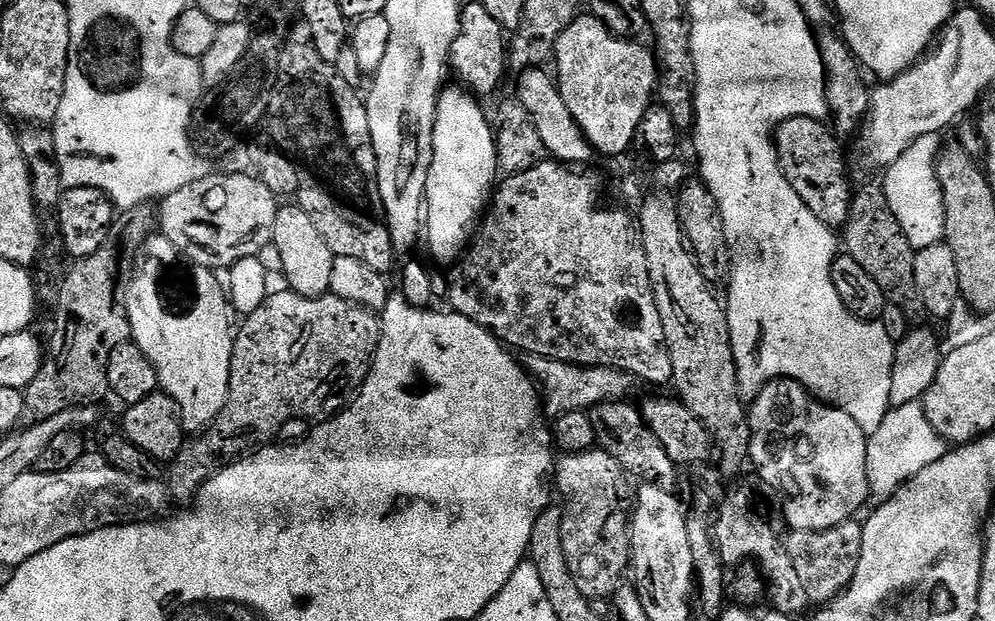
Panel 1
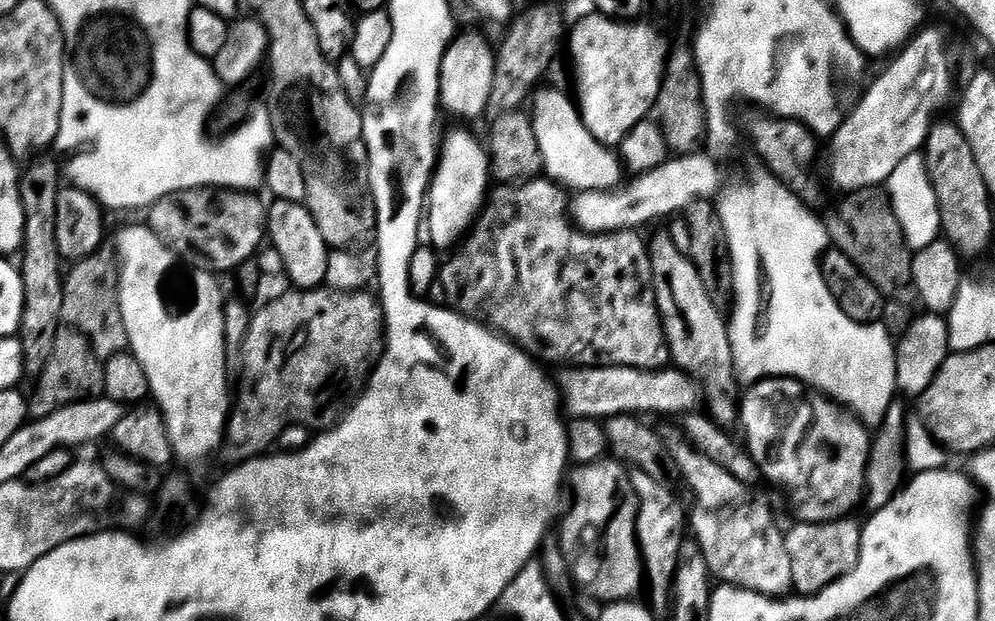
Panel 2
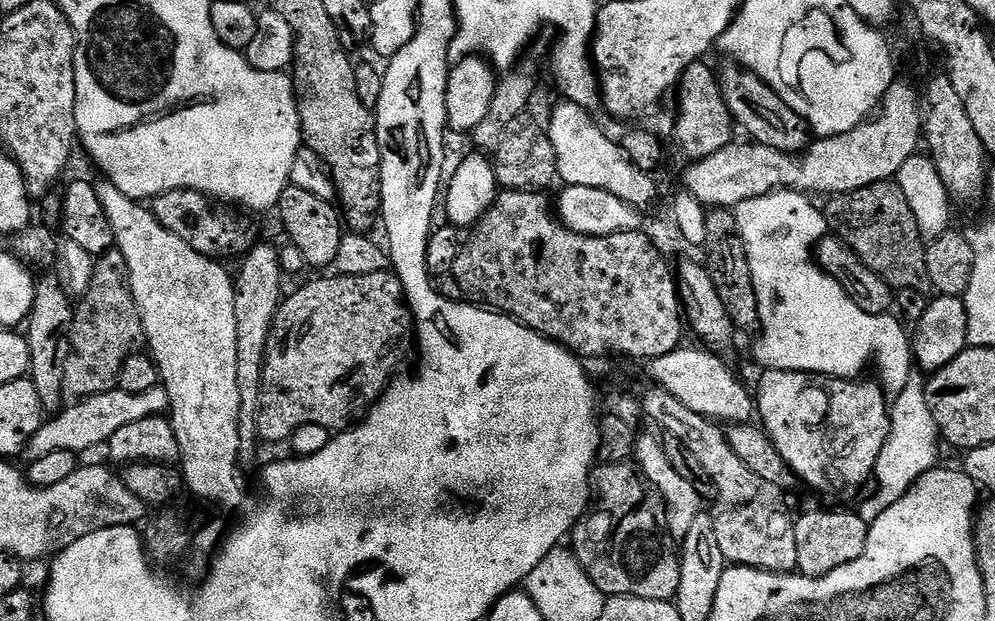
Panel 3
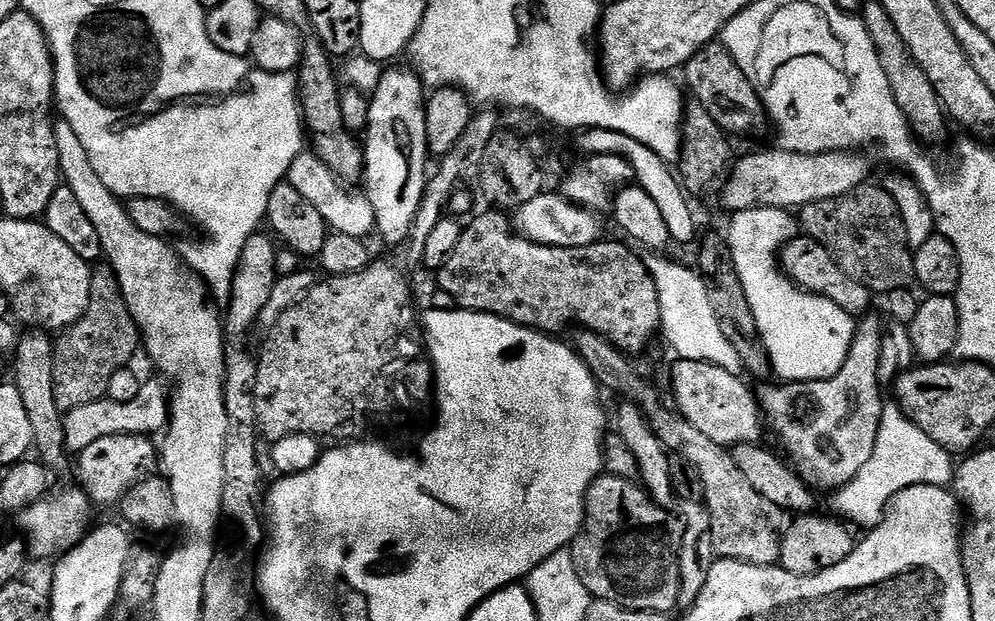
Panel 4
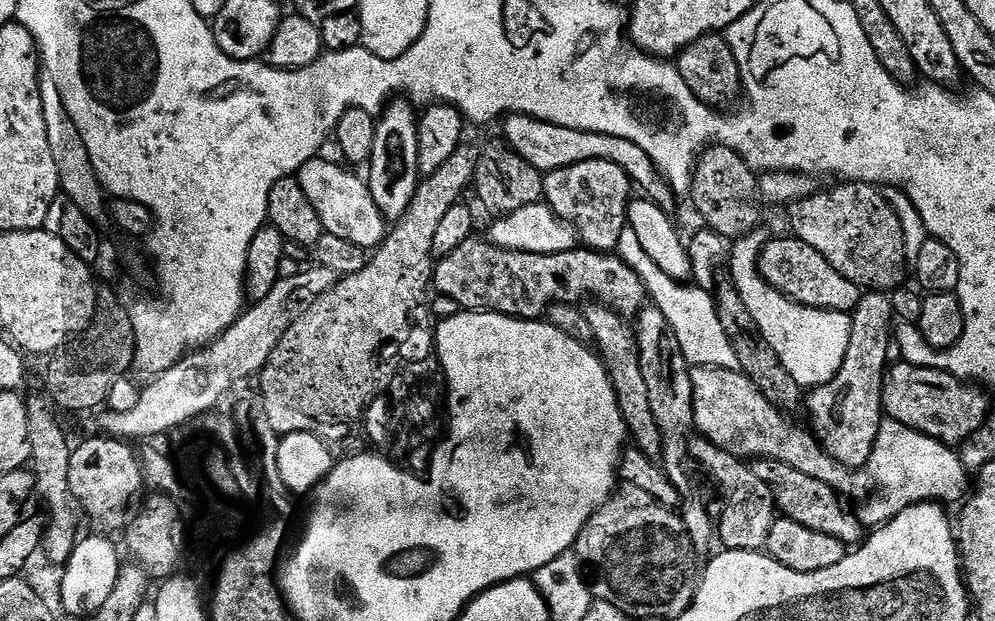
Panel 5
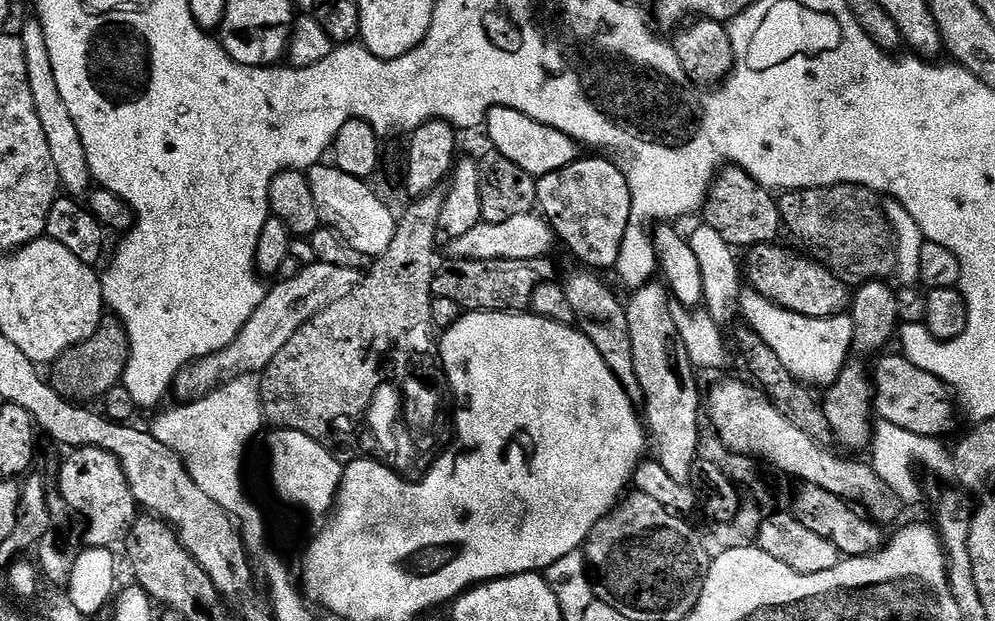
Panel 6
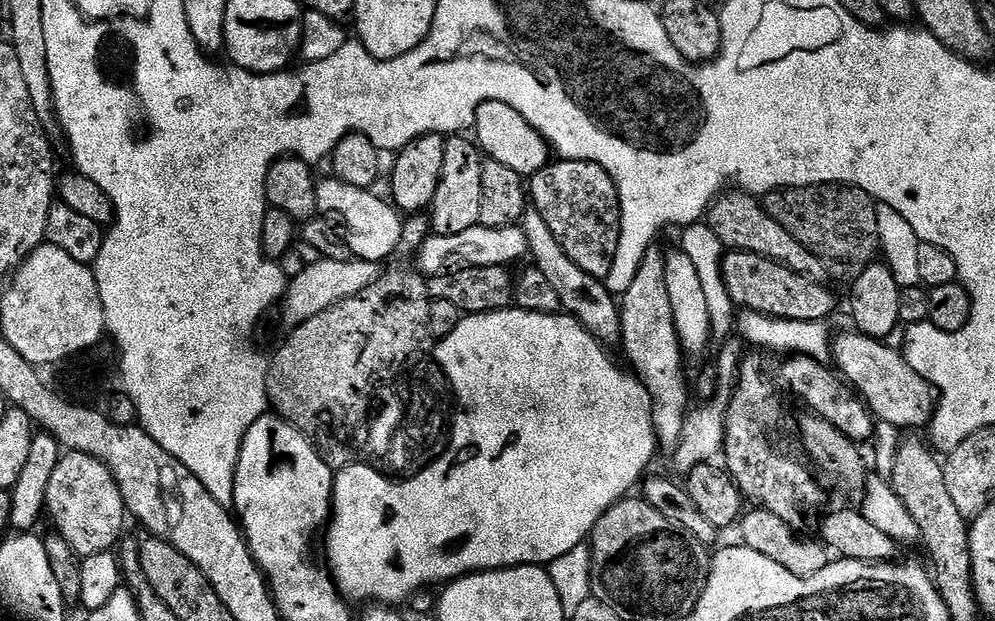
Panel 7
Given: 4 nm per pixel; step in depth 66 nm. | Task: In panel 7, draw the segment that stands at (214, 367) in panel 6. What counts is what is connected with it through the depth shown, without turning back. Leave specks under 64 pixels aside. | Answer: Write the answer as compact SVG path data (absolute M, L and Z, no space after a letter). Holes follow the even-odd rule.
M321 258L316 264L305 266L302 273L298 274L294 280L289 281L278 308L280 318L286 326L285 329L296 328L302 322L314 318L315 314L320 314L323 310L328 310L330 306L345 301L346 298L354 297L362 290L369 289L374 282L381 279L383 273L384 270L380 264L355 258L346 262Z

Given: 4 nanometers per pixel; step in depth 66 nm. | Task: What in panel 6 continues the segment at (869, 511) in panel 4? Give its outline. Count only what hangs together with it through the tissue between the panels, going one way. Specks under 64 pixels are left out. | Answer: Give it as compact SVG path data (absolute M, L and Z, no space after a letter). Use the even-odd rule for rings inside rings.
M877 419L873 425L872 442L870 445L870 463L878 476L889 485L903 505L916 503L920 498L920 484L916 476L916 464L924 466L942 480L956 480L956 463L952 452L945 448L937 437L920 436L903 430L900 426Z

